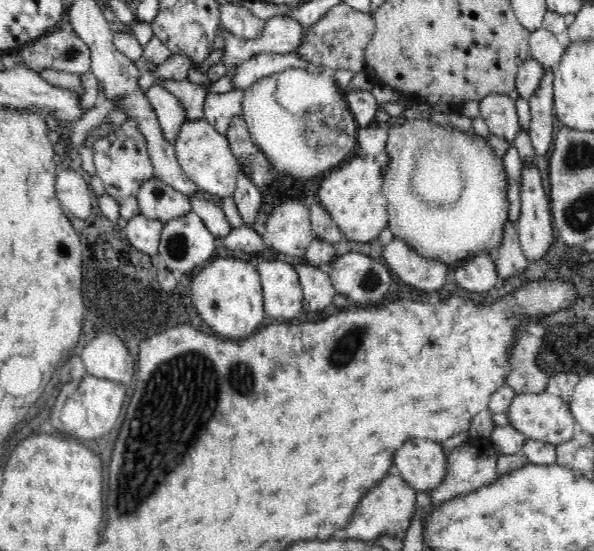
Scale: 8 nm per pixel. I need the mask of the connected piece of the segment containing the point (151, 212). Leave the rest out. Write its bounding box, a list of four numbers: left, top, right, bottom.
[137,178,192,223]

